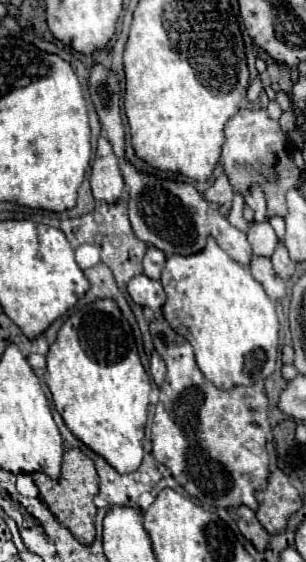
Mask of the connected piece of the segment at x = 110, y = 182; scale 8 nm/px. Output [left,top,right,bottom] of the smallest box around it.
[91,137,125,205]

